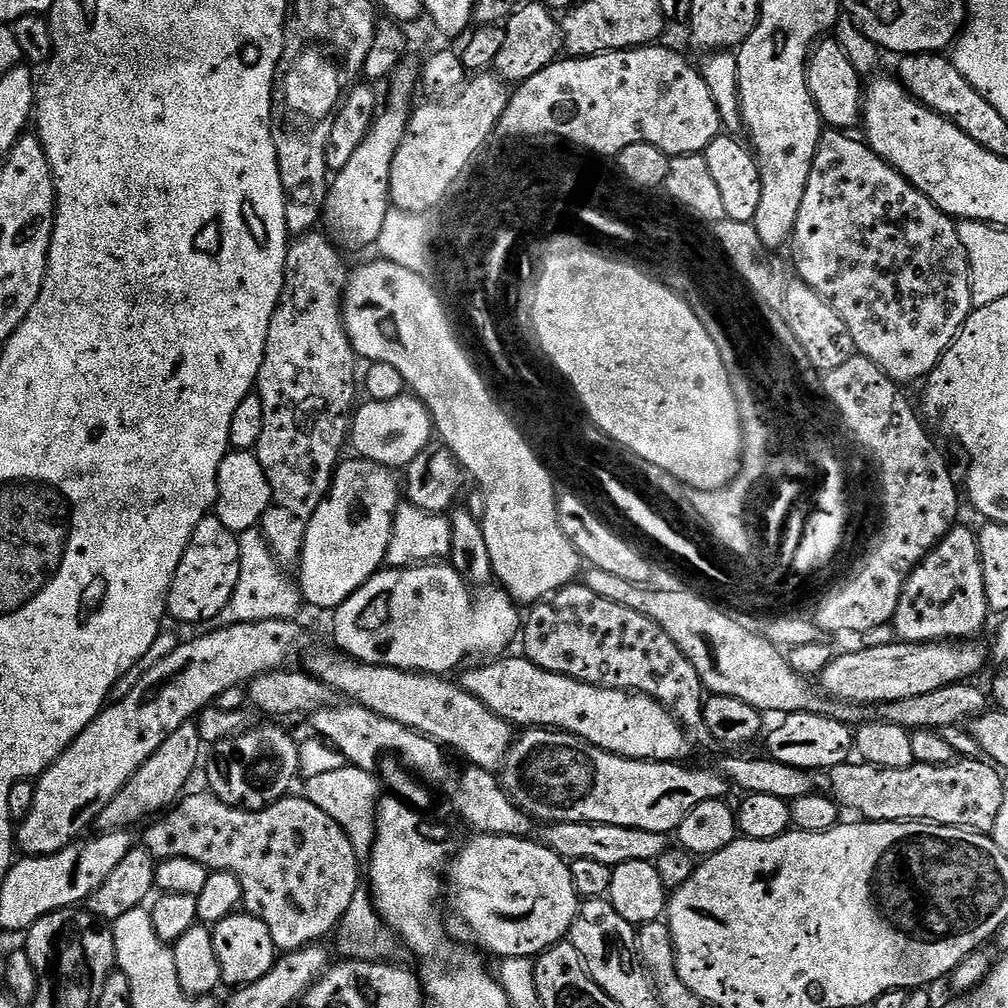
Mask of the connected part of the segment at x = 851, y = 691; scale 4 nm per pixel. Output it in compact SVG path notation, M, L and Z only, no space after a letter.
M964 638L959 642L937 642L935 644L895 644L874 646L873 648L857 647L857 652L844 652L833 655L830 666L822 673L823 691L831 699L842 700L846 704L881 704L882 702L898 702L902 698L910 698L918 694L930 694L934 690L942 690L947 684L959 684L971 681L986 664L986 648L972 638Z

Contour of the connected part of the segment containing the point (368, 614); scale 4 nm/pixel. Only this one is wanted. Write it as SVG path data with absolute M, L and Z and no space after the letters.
M428 562L425 564L413 565L410 568L389 568L385 567L383 570L375 572L366 583L358 589L354 594L350 594L350 598L346 598L346 602L342 602L339 608L335 609L334 616L336 621L332 624L332 632L336 635L335 647L339 649L345 657L351 658L362 664L384 664L387 668L402 668L411 670L413 672L422 672L425 674L448 674L451 668L456 667L464 657L476 652L478 654L486 654L492 652L491 655L501 655L514 640L519 637L522 630L522 614L520 616L513 600L502 590L496 588L497 586L485 589L477 602L472 600L470 594L470 586L465 583L461 575L452 568L450 564L442 562L434 563Z

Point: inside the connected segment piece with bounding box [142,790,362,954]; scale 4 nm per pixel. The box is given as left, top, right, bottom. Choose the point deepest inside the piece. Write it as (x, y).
(298, 870)

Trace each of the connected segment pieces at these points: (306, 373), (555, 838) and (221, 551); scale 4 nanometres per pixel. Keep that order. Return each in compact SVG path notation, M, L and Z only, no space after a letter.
M316 230L303 233L288 247L284 291L280 294L280 304L266 334L264 361L255 386L262 398L264 429L254 451L258 462L262 462L262 470L266 470L272 491L270 506L260 519L258 528L263 532L274 558L285 566L299 565L310 518L314 518L314 510L318 510L332 489L332 478L342 460L340 451L346 448L354 409L358 404L358 357L344 329L342 315L344 288L348 284L350 268L344 265L341 249L325 233L318 233Z
M590 822L545 823L538 835L539 843L554 850L569 862L578 858L590 858L593 862L606 862L606 866L617 868L622 862L654 862L666 851L665 833L654 830L638 830L626 826L591 824Z
M216 515L204 516L202 522L198 522L172 579L168 591L167 615L171 619L173 616L180 624L199 626L222 614L234 594L234 586L238 586L239 573L240 541L237 533L226 530Z

